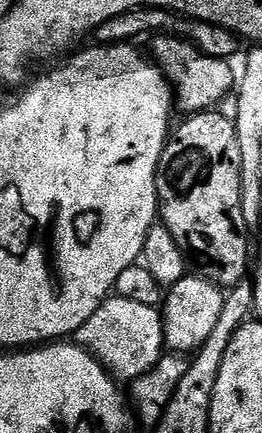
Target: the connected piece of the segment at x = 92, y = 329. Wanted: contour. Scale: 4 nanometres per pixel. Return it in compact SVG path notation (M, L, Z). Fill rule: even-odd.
M108 297L97 313L93 313L93 317L89 317L89 321L75 332L73 339L119 381L130 381L149 373L149 369L153 369L165 354L160 308L118 297Z

